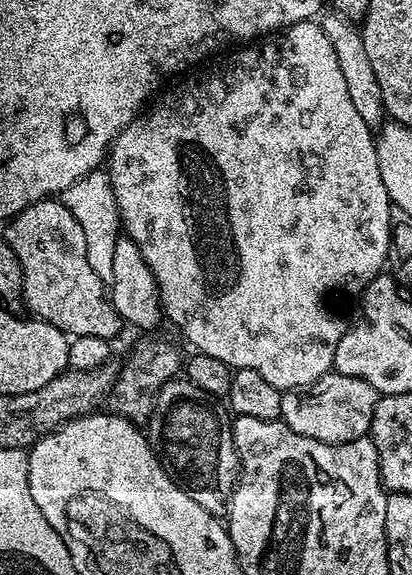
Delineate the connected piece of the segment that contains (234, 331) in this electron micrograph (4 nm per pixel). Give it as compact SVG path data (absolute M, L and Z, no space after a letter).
M316 19L292 24L291 27L278 31L276 34L270 35L260 42L253 42L248 46L241 46L230 52L233 53L222 64L215 65L210 72L194 71L192 74L178 79L172 86L169 86L174 86L174 88L166 87L144 111L138 114L130 124L125 125L114 136L113 143L109 145L107 153L108 180L114 194L114 202L117 204L120 227L123 229L124 235L130 236L133 239L135 246L139 248L139 254L143 254L147 266L151 268L151 274L155 276L155 282L161 291L161 306L164 315L167 317L167 320L170 320L194 344L194 349L197 352L207 354L211 358L219 358L219 362L228 364L230 369L246 368L247 370L255 370L255 374L261 375L262 378L267 378L267 382L271 382L271 386L275 386L276 388L282 390L305 388L332 369L333 359L335 358L335 346L341 341L343 334L348 332L351 327L350 321L345 321L345 308L341 303L348 296L360 297L367 285L376 276L382 275L384 268L381 267L386 267L389 258L391 205L389 203L389 195L387 194L387 186L383 186L383 174L379 174L375 132L371 125L363 122L362 116L359 115L359 110L355 110L355 105L351 100L351 93L347 90L347 81L343 78L343 69L339 66L339 58L335 56L335 46L331 46L331 38L327 38L327 34L321 29L320 23Z

